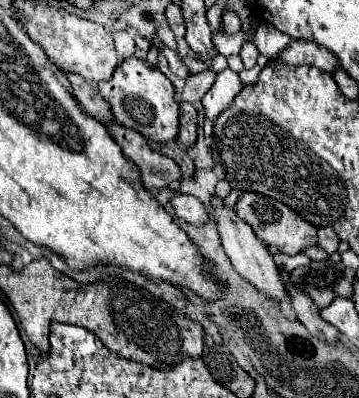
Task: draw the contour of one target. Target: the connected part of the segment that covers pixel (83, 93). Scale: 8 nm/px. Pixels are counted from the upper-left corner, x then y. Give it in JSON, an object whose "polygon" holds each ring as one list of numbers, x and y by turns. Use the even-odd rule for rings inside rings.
{"polygon":[[66,74,68,80,72,82,72,90,76,94,76,98,80,100,82,108,92,114,94,118,98,118,100,122,114,122,112,114,110,114,110,106,106,106,106,102,102,102,102,96,98,94,98,86,86,82,84,78,80,78,78,74]]}

